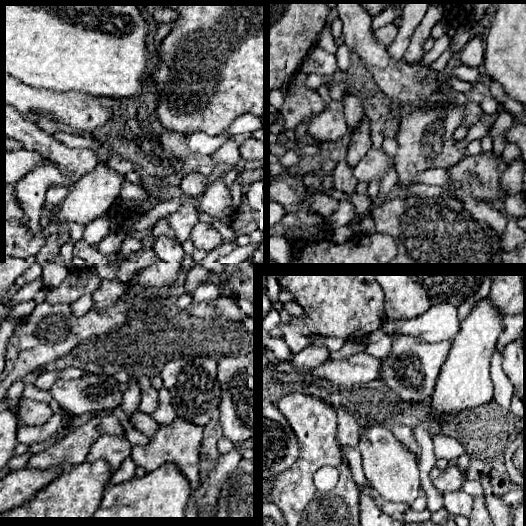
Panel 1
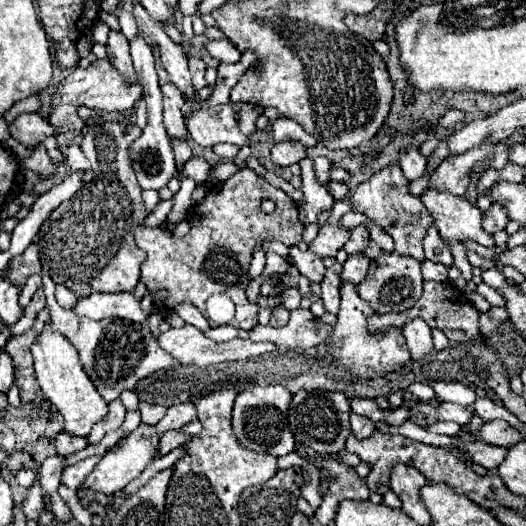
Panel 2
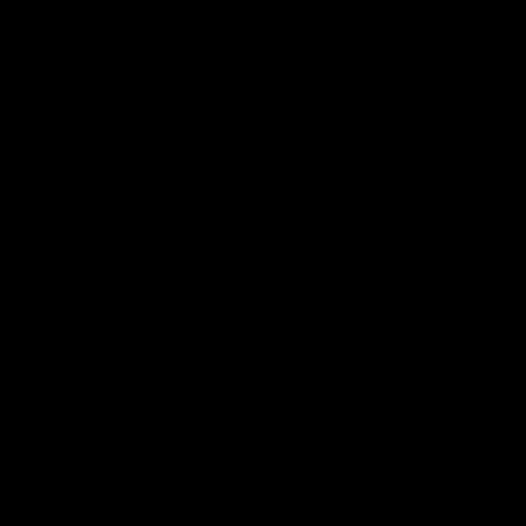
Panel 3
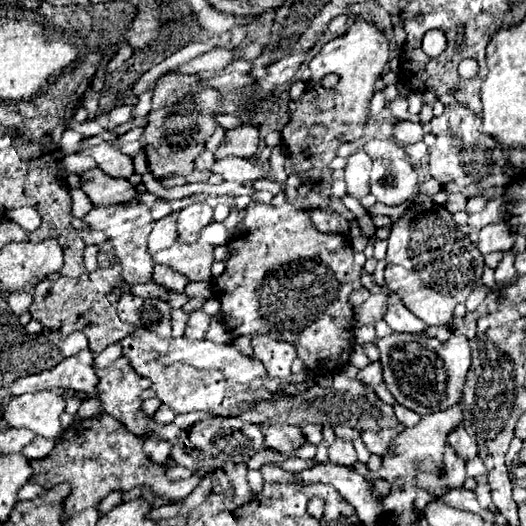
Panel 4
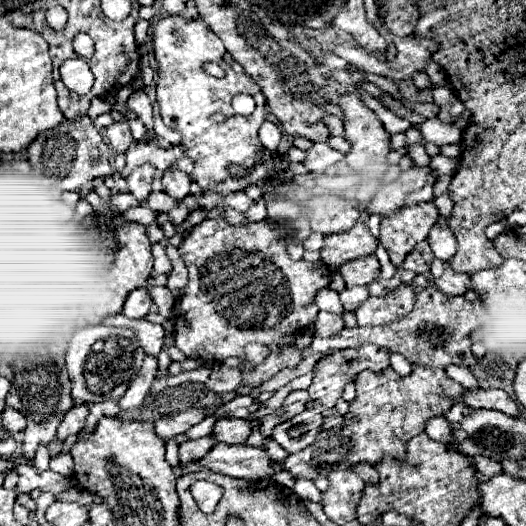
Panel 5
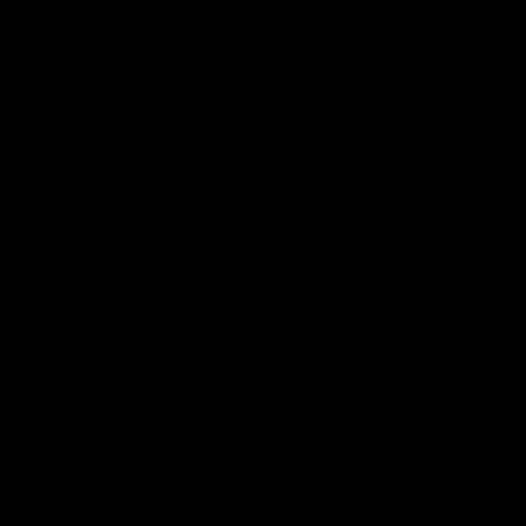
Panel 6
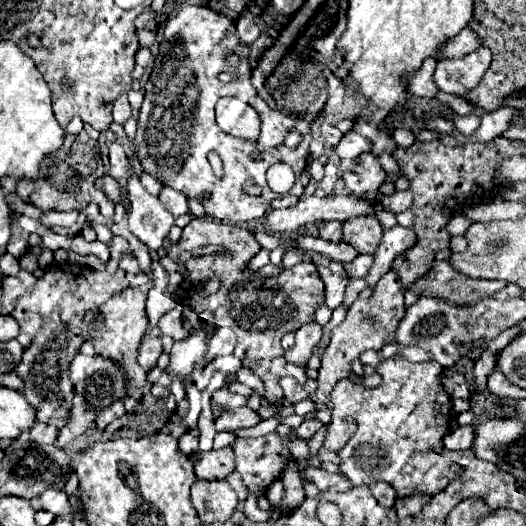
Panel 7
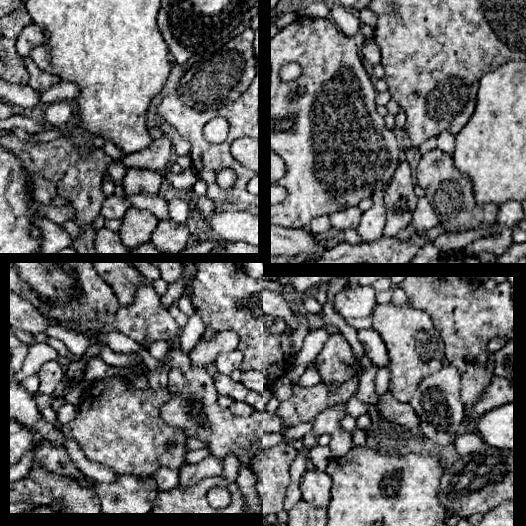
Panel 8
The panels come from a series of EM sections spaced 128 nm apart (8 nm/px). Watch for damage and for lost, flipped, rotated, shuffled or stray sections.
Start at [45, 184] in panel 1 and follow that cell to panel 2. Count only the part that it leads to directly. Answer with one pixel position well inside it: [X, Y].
[520, 202]

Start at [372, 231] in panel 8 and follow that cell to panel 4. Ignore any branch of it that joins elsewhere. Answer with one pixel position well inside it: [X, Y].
[392, 181]

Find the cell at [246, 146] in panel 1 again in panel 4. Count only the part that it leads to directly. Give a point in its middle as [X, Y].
[240, 142]

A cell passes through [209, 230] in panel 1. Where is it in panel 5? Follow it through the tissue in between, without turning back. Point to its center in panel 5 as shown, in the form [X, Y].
[341, 248]

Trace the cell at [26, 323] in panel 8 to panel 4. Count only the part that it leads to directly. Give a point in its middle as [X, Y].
[66, 306]

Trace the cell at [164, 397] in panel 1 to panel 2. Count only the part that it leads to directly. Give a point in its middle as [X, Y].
[382, 452]

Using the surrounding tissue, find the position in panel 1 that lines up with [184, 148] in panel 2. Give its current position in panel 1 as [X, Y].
[347, 162]

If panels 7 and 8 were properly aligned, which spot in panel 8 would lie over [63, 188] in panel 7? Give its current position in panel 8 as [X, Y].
[458, 194]

